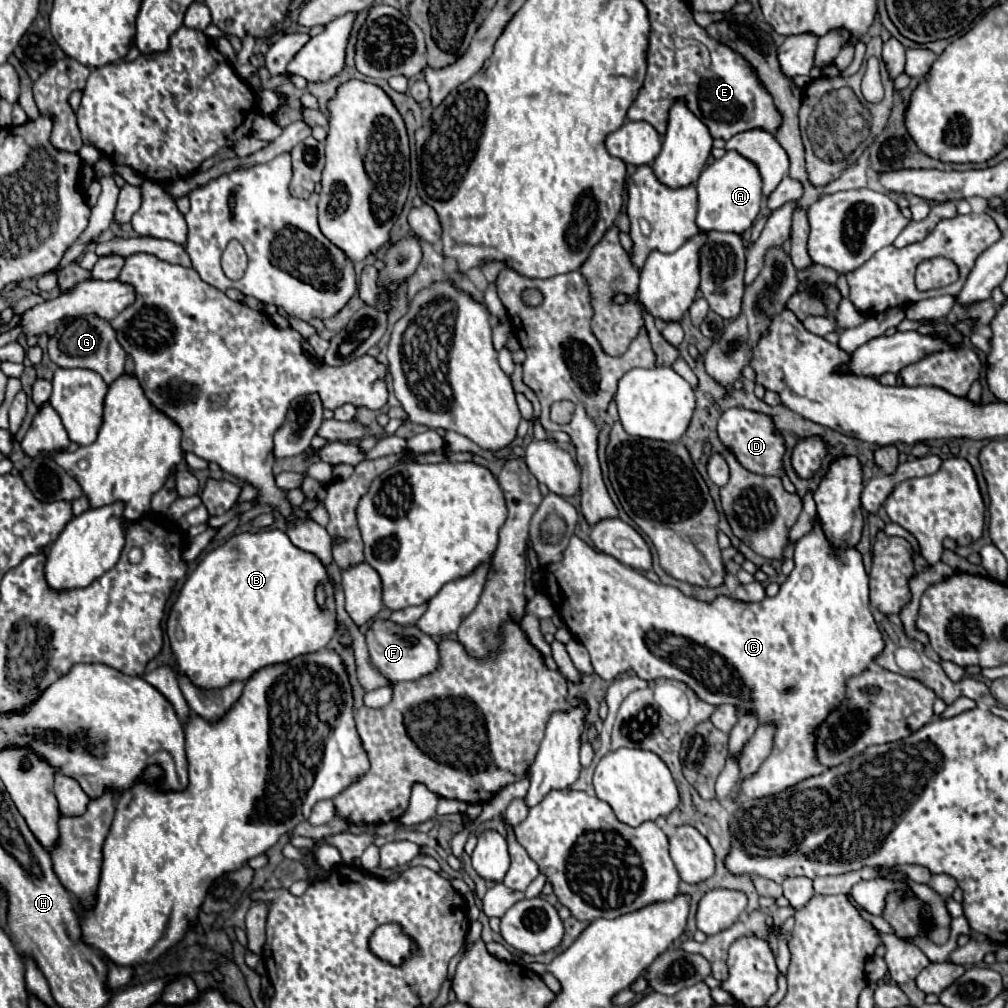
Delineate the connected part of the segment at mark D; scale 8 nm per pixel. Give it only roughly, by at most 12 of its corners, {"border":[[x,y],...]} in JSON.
{"border":[[721,415],[717,433],[745,469],[779,475],[783,439],[767,415]]}

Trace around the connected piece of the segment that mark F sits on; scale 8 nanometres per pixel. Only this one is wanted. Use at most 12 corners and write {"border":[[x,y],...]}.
{"border":[[375,619],[371,663],[393,681],[441,665],[437,641],[415,625]]}

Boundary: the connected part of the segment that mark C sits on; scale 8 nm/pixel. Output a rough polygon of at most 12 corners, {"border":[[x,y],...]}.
{"border":[[821,525],[775,597],[705,603],[577,535],[543,565],[595,673],[773,725],[741,791],[821,775],[817,729],[883,653]]}

